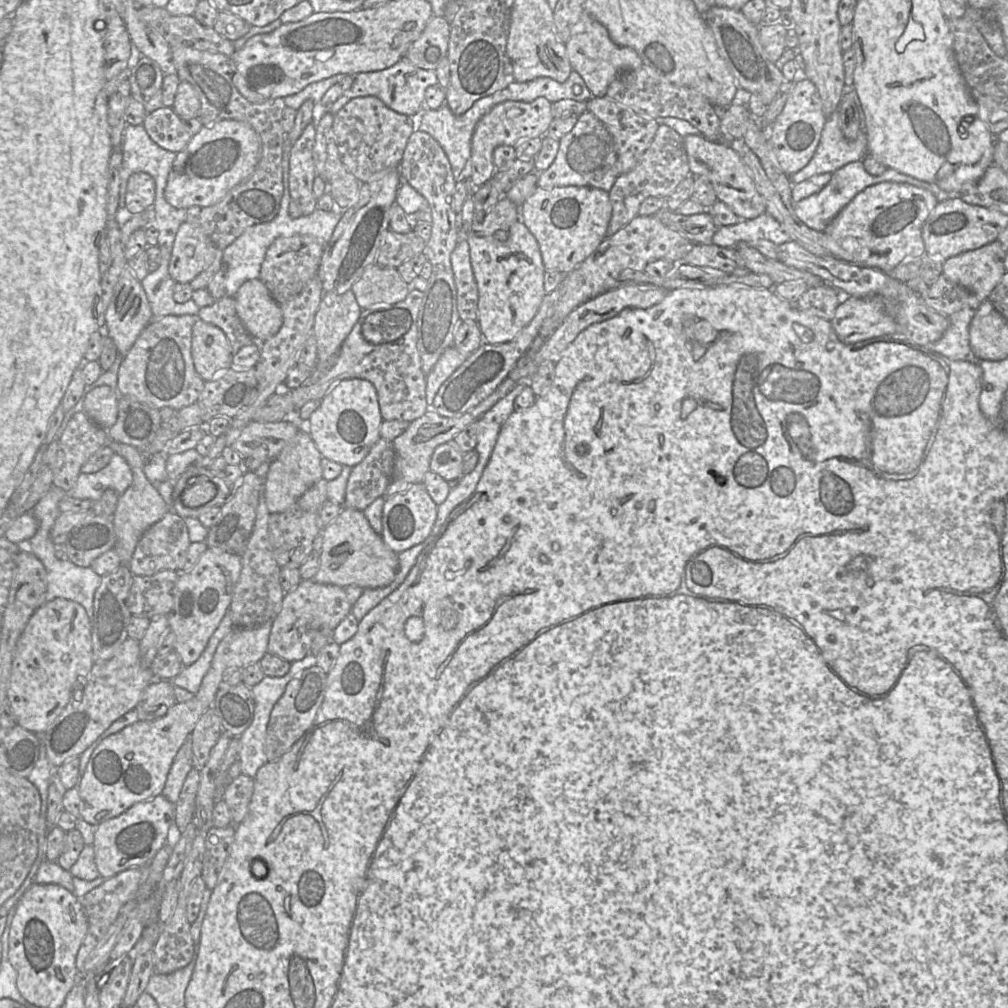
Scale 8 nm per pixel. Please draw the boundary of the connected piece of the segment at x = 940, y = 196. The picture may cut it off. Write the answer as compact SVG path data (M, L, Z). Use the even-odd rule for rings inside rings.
M861 160L850 162L843 167L837 169L832 174L830 182L817 194L803 198L794 204L795 215L809 228L816 231L824 231L829 223L844 209L844 207L865 188L878 184L880 182L896 182L907 183L916 187L920 187L930 191L938 200L942 202L949 198L949 194L940 189L936 184L927 183L917 180L911 176L902 174L894 169L887 168L885 172L879 176L869 174Z

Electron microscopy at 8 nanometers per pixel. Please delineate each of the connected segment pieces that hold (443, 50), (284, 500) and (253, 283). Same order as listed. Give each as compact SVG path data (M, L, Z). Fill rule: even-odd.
M431 15L401 59L422 69L435 70L446 57L449 33L448 21L443 16Z
M299 430L295 438L269 465L265 477L265 499L270 513L289 510L314 483L323 479L322 458L309 434Z
M259 279L247 280L240 286L234 298L237 315L255 341L263 342L277 333L282 325L281 308L273 300L264 283Z

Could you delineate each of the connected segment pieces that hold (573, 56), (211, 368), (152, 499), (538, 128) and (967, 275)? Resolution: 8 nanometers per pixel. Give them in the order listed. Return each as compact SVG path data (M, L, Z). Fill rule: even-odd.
M588 14L581 15L574 24L565 46L572 70L581 75L593 97L605 97L610 83L619 74L642 65L640 57L632 48L614 43L606 28Z
M199 318L192 328L191 352L194 367L205 382L234 367L226 334L219 327Z
M112 439L108 440L107 445L127 461L133 472L132 484L118 497L117 508L112 521L116 535L114 548L122 564L127 566L143 533L161 520L170 509L158 490L144 474L145 456L136 447Z
M540 97L532 102L505 101L495 105L487 112L479 120L472 136L471 181L473 185L480 186L493 177L496 171L493 152L496 147L501 145L515 147L527 139L543 138L554 119L551 108L551 103L547 99Z
M993 241L948 258L942 265L942 274L984 302L1006 271L1003 265L1005 254L1000 244Z

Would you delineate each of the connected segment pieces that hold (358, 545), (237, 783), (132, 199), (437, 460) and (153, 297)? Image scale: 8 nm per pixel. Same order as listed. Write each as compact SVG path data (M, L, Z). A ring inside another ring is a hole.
M344 508L341 514L322 532L319 569L314 581L345 588L350 585L362 589L382 588L390 585L399 569L398 554L392 551L376 533L363 511Z
M241 774L224 791L222 800L227 804L235 825L241 823L248 814L254 783L254 778Z
M132 174L126 186L125 207L132 214L139 214L151 208L155 201L155 188L155 180L150 174Z
M453 441L439 445L430 459L430 471L448 482L457 482L463 476L463 456Z
M166 250L159 267L150 272L141 284L151 305L152 320L167 315L198 315L200 307L191 299L187 302L177 303L173 299L176 281L170 276L168 264L171 252Z

